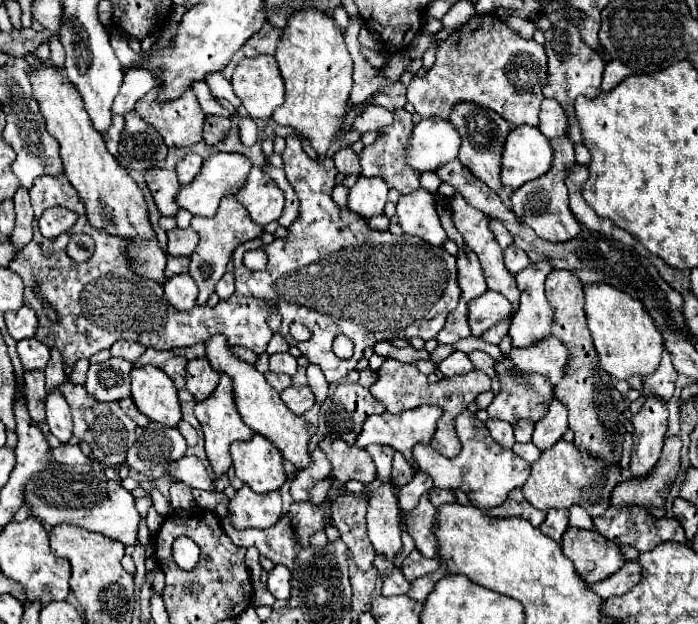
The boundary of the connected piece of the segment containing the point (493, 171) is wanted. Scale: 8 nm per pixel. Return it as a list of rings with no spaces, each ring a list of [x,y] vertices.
[[[458,103],[456,109],[452,109],[450,121],[462,137],[458,159],[472,171],[472,175],[476,175],[476,179],[480,179],[492,191],[498,193],[502,189],[500,161],[502,161],[502,151],[504,151],[504,139],[510,133],[510,123],[506,119],[502,119],[496,111],[474,105],[474,103]]]

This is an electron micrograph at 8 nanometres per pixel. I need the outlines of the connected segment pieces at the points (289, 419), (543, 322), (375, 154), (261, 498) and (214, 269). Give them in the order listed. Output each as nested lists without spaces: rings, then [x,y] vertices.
[[[212,337],[206,341],[206,357],[212,363],[212,367],[218,373],[228,373],[234,381],[234,399],[236,399],[236,407],[238,413],[242,417],[244,423],[248,423],[248,427],[254,433],[264,435],[266,439],[274,441],[276,447],[280,449],[282,457],[286,461],[290,461],[296,469],[306,469],[312,465],[312,455],[308,451],[308,443],[310,437],[314,435],[316,427],[318,427],[318,411],[320,407],[314,405],[310,411],[306,411],[304,415],[294,415],[280,399],[280,395],[276,393],[276,389],[272,389],[266,381],[266,377],[256,371],[250,363],[244,363],[240,359],[236,359],[230,353],[230,347],[226,343],[224,337]]]
[[[536,263],[536,265],[530,265],[516,275],[516,283],[518,283],[518,289],[522,295],[520,295],[520,307],[514,313],[514,317],[510,321],[510,331],[508,331],[508,337],[512,339],[514,349],[532,347],[532,345],[536,345],[542,339],[552,335],[554,311],[552,311],[552,305],[548,303],[548,299],[544,295],[544,279],[550,271],[552,271],[552,267],[548,267],[548,263]]]
[[[406,109],[394,111],[394,123],[390,127],[382,129],[380,139],[376,139],[372,145],[364,147],[360,153],[360,165],[364,177],[382,177],[389,189],[396,189],[401,194],[409,194],[420,187],[419,173],[411,169],[405,162],[406,147],[412,135],[412,115]]]
[[[244,485],[242,489],[238,489],[236,497],[230,499],[228,513],[236,529],[272,527],[272,523],[276,523],[276,519],[280,519],[282,515],[280,491],[256,493],[250,491],[248,485]]]
[[[226,195],[222,201],[220,201],[220,207],[218,207],[218,213],[214,217],[192,217],[192,229],[198,233],[200,237],[200,243],[196,247],[196,251],[192,253],[190,257],[190,277],[196,281],[200,293],[198,293],[198,299],[196,303],[198,305],[206,305],[208,297],[212,295],[216,283],[220,281],[220,277],[226,273],[226,265],[232,257],[232,251],[236,249],[236,245],[248,241],[248,239],[254,239],[254,237],[260,237],[264,233],[264,227],[262,225],[256,225],[248,211],[238,205],[236,197],[234,195]]]

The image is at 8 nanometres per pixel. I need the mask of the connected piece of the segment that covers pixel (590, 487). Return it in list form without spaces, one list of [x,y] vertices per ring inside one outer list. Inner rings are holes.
[[[560,439],[554,447],[542,451],[542,457],[536,463],[532,463],[532,473],[522,487],[522,493],[526,501],[540,511],[570,509],[572,505],[580,505],[588,511],[590,517],[598,517],[608,509],[610,493],[620,481],[622,481],[620,469],[616,467],[608,469],[608,477],[606,477],[604,463],[598,463],[590,455],[580,453],[574,447],[574,443]]]

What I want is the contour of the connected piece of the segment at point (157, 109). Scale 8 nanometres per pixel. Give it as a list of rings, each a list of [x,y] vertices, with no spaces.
[[[152,89],[136,103],[136,111],[142,115],[142,119],[146,119],[150,125],[154,125],[158,129],[158,133],[162,135],[162,139],[168,147],[186,147],[186,145],[202,141],[204,111],[200,109],[198,99],[192,89],[186,89],[178,99],[172,99],[172,101],[158,101],[156,91]]]

